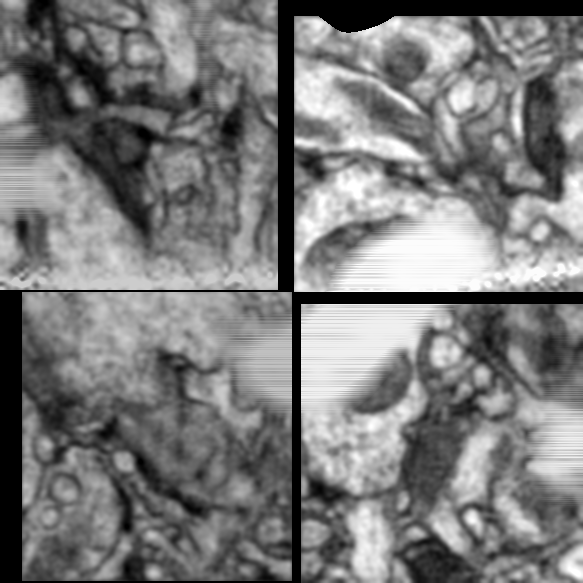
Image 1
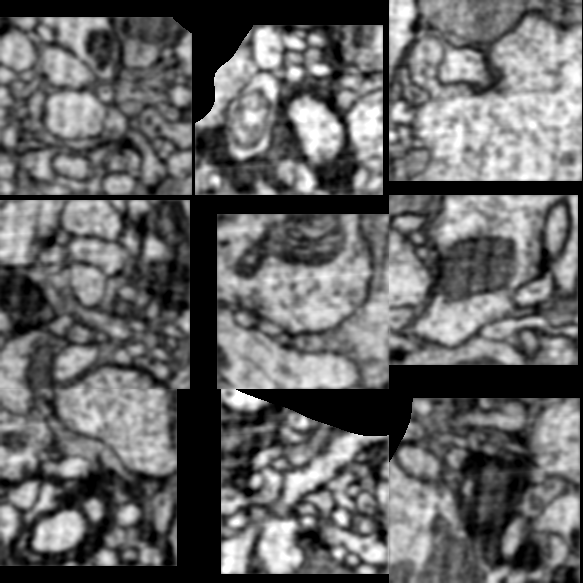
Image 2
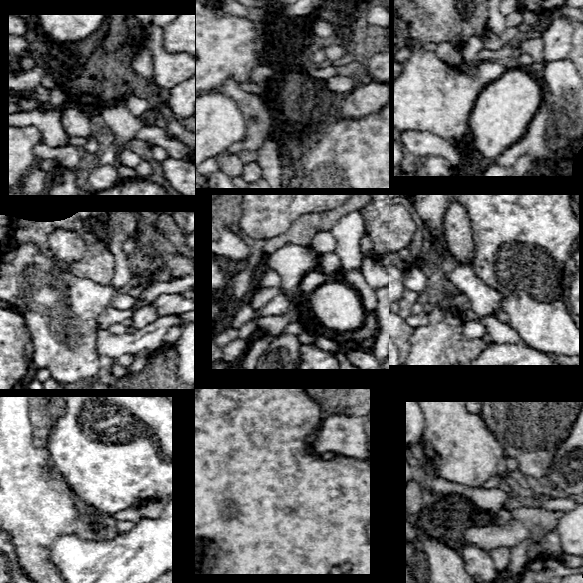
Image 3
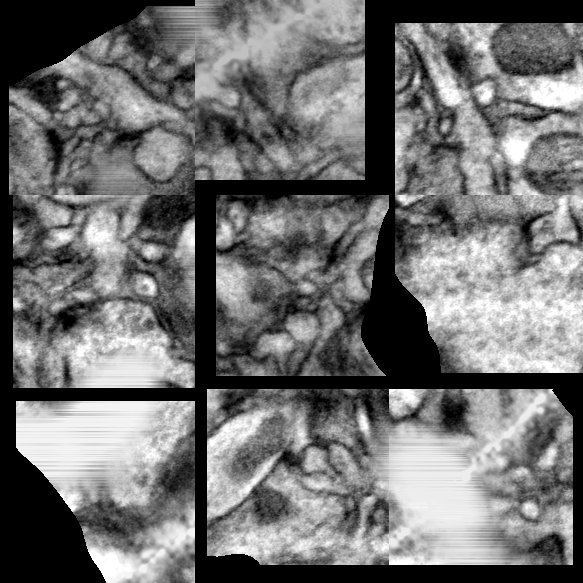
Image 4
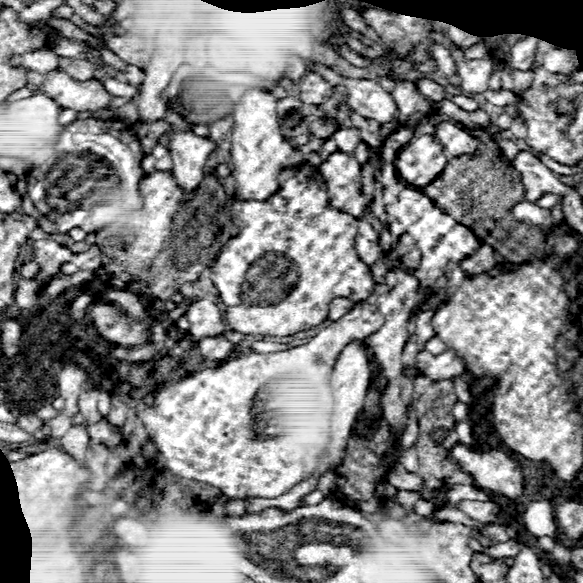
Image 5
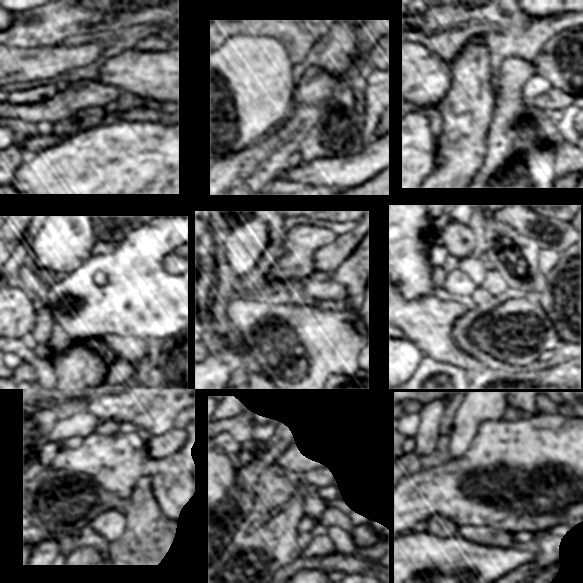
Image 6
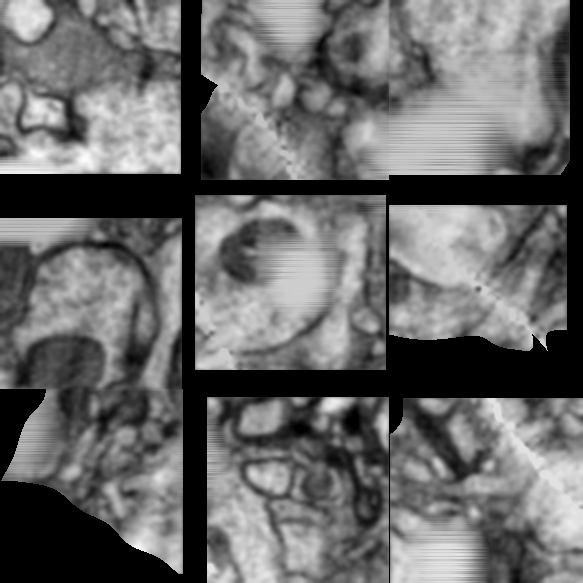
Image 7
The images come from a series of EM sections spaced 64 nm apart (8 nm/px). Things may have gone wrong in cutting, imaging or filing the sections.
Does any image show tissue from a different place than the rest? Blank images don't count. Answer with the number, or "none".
6

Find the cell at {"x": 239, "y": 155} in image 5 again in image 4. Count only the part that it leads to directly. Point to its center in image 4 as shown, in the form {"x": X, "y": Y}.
{"x": 98, "y": 235}

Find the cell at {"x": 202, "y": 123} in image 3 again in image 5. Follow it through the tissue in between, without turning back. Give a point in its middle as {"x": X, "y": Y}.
{"x": 330, "y": 552}

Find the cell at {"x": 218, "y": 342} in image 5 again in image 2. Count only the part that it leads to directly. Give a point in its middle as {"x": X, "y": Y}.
{"x": 397, "y": 320}

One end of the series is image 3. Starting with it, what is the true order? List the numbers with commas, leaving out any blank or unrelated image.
3, 2, 7, 4, 1, 5

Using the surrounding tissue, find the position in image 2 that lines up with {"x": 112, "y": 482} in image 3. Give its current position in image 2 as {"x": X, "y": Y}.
{"x": 294, "y": 297}

